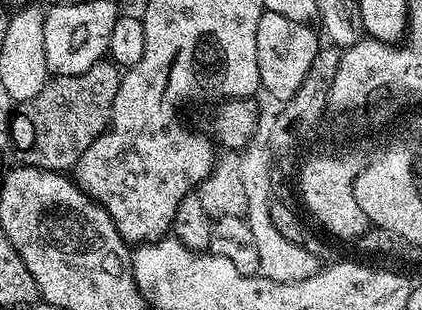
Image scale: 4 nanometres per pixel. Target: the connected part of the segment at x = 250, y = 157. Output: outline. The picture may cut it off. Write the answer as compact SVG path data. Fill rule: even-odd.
M249 143L239 150L238 168L242 175L242 184L246 190L246 207L248 212L246 220L250 231L254 234L254 244L258 246L258 267L259 276L269 277L275 281L297 281L314 275L316 270L321 268L322 261L319 261L314 254L303 244L288 242L286 237L281 235L274 227L270 217L270 198L272 193L272 173L268 170L269 150L257 143Z

